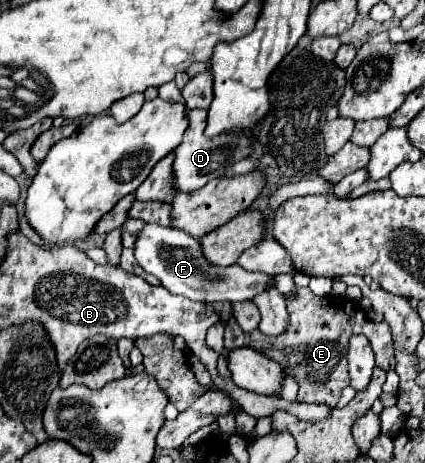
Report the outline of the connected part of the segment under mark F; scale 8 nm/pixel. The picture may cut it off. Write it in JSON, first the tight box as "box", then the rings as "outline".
{"box":[135,223,275,303],"outline":[[[145,223],[135,241],[135,259],[151,275],[155,275],[167,291],[173,295],[185,295],[189,299],[215,303],[215,301],[251,301],[255,295],[275,287],[271,275],[263,272],[249,272],[237,265],[213,267],[205,263],[201,255],[201,245],[191,235],[177,231],[173,227],[163,227],[157,223]]]}

